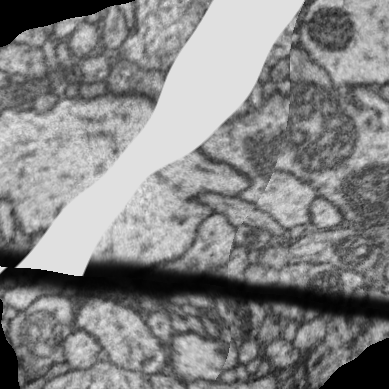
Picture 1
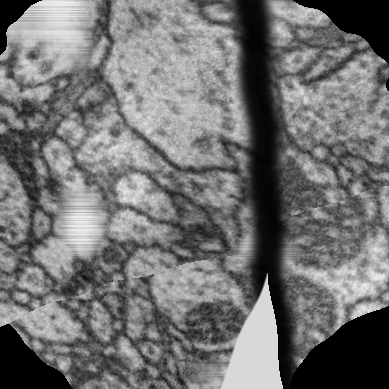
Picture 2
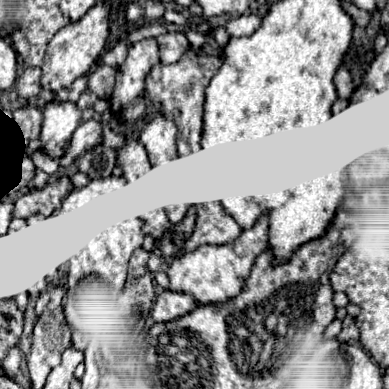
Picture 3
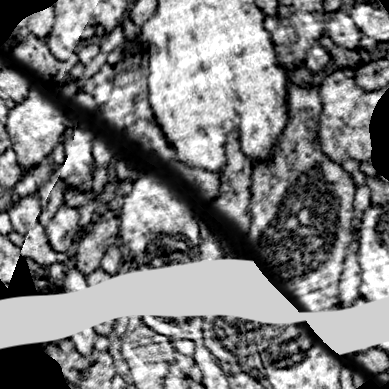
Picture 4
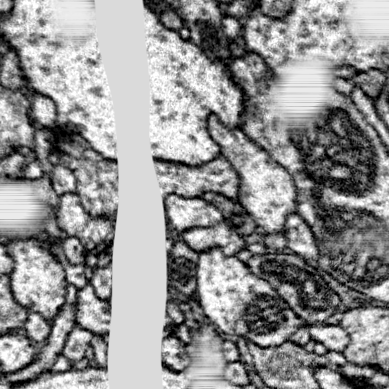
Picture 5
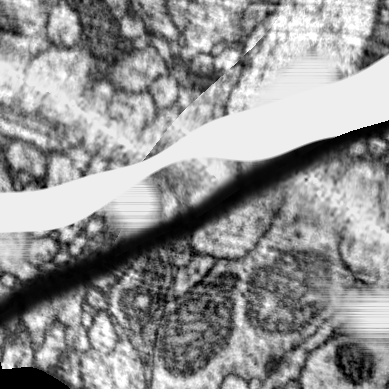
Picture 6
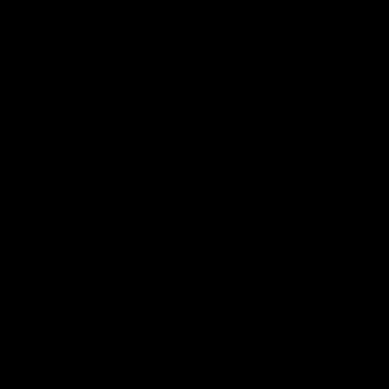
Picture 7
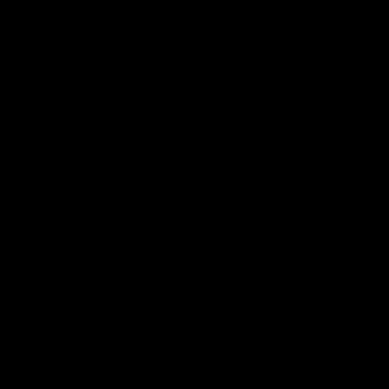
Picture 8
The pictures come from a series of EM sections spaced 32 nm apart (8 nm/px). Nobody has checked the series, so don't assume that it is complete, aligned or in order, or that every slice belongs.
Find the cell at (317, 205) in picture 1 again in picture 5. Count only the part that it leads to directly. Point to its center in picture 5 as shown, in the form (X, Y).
(300, 234)

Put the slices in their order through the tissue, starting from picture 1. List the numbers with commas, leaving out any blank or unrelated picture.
1, 2, 3, 4, 5, 6

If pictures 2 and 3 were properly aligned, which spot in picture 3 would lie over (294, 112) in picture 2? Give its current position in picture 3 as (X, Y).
(357, 257)

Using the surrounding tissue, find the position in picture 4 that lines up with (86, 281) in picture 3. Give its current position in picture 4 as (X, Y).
(155, 247)

